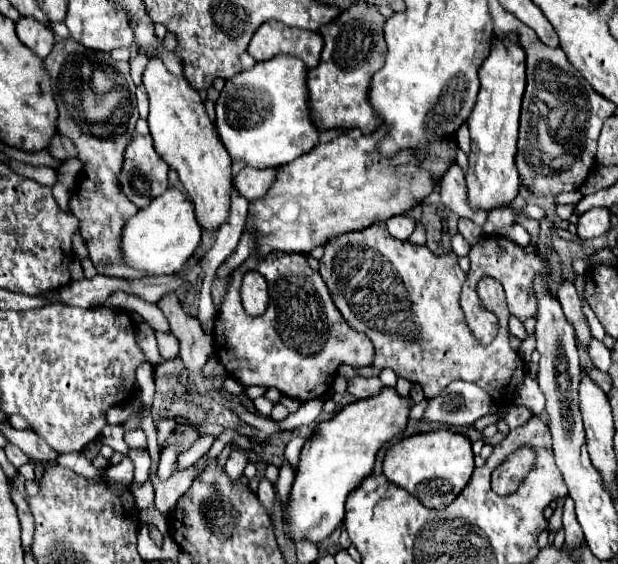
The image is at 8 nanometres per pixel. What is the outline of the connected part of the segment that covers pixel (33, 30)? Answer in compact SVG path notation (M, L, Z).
M21 17L17 21L17 37L25 47L29 47L41 59L45 59L55 45L55 35L51 27L41 25L33 17Z

